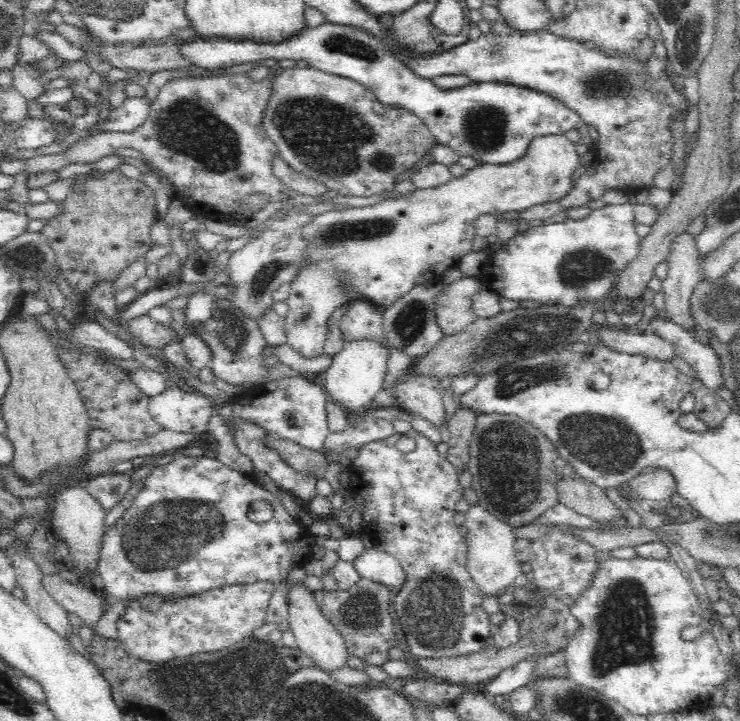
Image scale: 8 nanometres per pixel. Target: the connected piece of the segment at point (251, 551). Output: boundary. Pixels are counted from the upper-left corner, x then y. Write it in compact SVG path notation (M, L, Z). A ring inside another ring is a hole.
M178 455L177 458L168 462L168 464L158 465L152 470L152 474L143 479L144 488L139 492L137 498L132 502L123 517L112 524L106 532L104 538L104 548L102 548L102 556L99 561L99 582L98 588L106 590L112 598L118 598L120 603L125 604L138 604L142 599L160 599L161 603L176 604L180 599L186 599L191 596L198 596L202 592L212 590L215 588L229 587L232 585L246 586L256 583L268 583L272 588L276 588L282 581L286 581L288 574L294 568L304 567L305 564L314 559L313 547L315 545L314 535L310 532L308 526L296 522L296 518L292 518L282 505L280 496L274 496L272 492L264 489L257 478L250 474L242 474L238 470L230 470L224 466L216 457L208 458L202 457L189 457ZM264 500L270 504L272 508L272 518L266 523L256 524L248 518L248 511L253 502Z

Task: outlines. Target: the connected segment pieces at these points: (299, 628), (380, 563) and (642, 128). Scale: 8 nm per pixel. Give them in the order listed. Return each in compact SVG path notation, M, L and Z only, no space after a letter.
M300 584L292 586L288 594L289 600L292 600L289 606L289 629L295 635L296 646L323 671L331 674L343 670L348 667L347 660L350 656L346 643L317 611L309 592L303 584Z
M376 548L365 551L353 563L362 579L388 587L395 599L406 584L407 576L403 566L398 560Z
M502 19L493 22L491 31L481 35L477 40L469 40L464 46L440 54L438 58L422 60L418 64L414 62L409 68L430 80L434 76L454 74L466 76L476 83L510 83L529 88L564 105L576 113L582 124L595 128L600 135L593 149L593 165L596 170L592 175L582 174L572 190L558 201L562 216L567 216L566 210L572 207L586 206L592 200L601 200L607 190L624 190L633 185L651 187L656 175L666 167L672 166L676 144L672 128L676 119L684 120L688 114L688 97L676 88L678 84L682 86L685 78L672 69L672 62L668 56L658 58L649 55L640 58L637 51L624 53L624 50L604 49L600 42L576 41L568 37L555 36L543 28L521 32L508 27Z

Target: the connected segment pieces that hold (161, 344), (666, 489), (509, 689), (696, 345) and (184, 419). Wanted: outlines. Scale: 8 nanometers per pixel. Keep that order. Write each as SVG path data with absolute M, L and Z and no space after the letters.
M144 315L129 321L129 330L133 336L136 336L142 344L148 348L164 350L169 344L180 343L178 336L172 326L166 326L161 322L153 321Z
M662 467L653 468L650 473L636 474L629 482L634 495L663 503L667 503L678 488L672 472Z
M530 659L528 662L516 664L515 667L503 670L496 678L493 678L491 682L482 686L480 692L484 693L484 696L490 700L492 700L494 696L498 696L498 694L500 694L500 696L512 694L515 690L518 690L518 688L528 683L528 676L530 676L530 670L532 670L534 662L534 659Z
M657 314L648 320L648 332L672 347L675 356L683 358L699 373L699 380L708 388L718 390L723 384L719 357L710 346L690 337L684 327L676 326Z
M168 386L162 394L149 397L148 415L164 430L200 432L207 430L208 416L214 412L209 399Z

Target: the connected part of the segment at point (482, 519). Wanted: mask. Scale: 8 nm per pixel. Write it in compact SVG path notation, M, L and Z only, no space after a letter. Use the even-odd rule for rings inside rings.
M478 504L471 506L465 514L463 526L468 529L464 534L467 543L467 571L471 574L480 593L486 596L497 596L502 588L513 585L514 580L521 574L522 559L514 551L515 528L489 514Z

